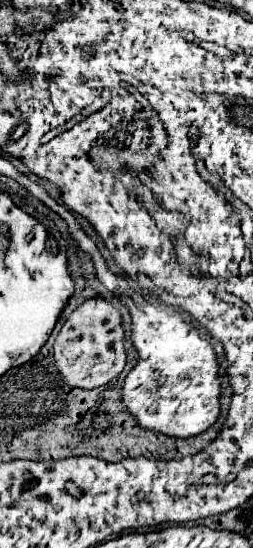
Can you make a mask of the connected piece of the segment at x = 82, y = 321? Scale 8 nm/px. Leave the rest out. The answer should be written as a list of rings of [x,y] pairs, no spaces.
[[[92,298],[84,302],[64,322],[62,332],[54,342],[54,360],[64,382],[72,388],[98,388],[118,378],[126,366],[120,310],[104,298]]]

